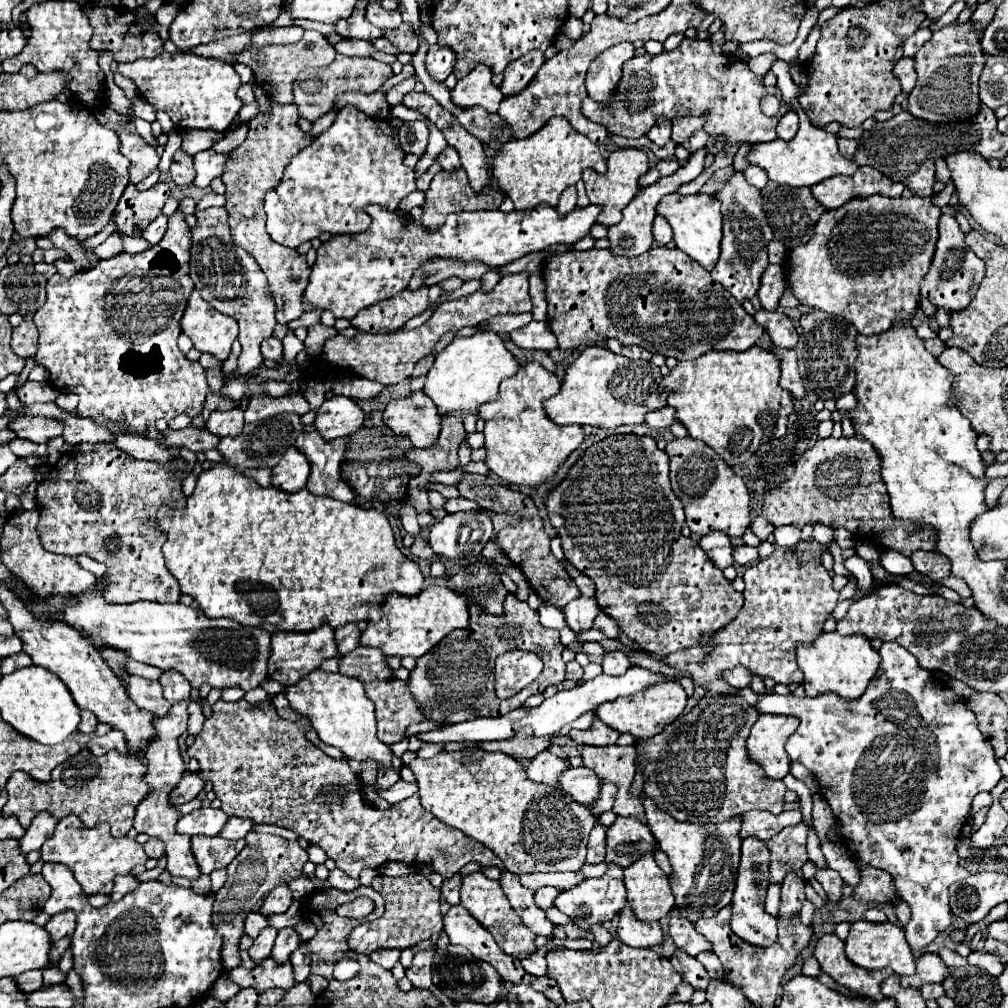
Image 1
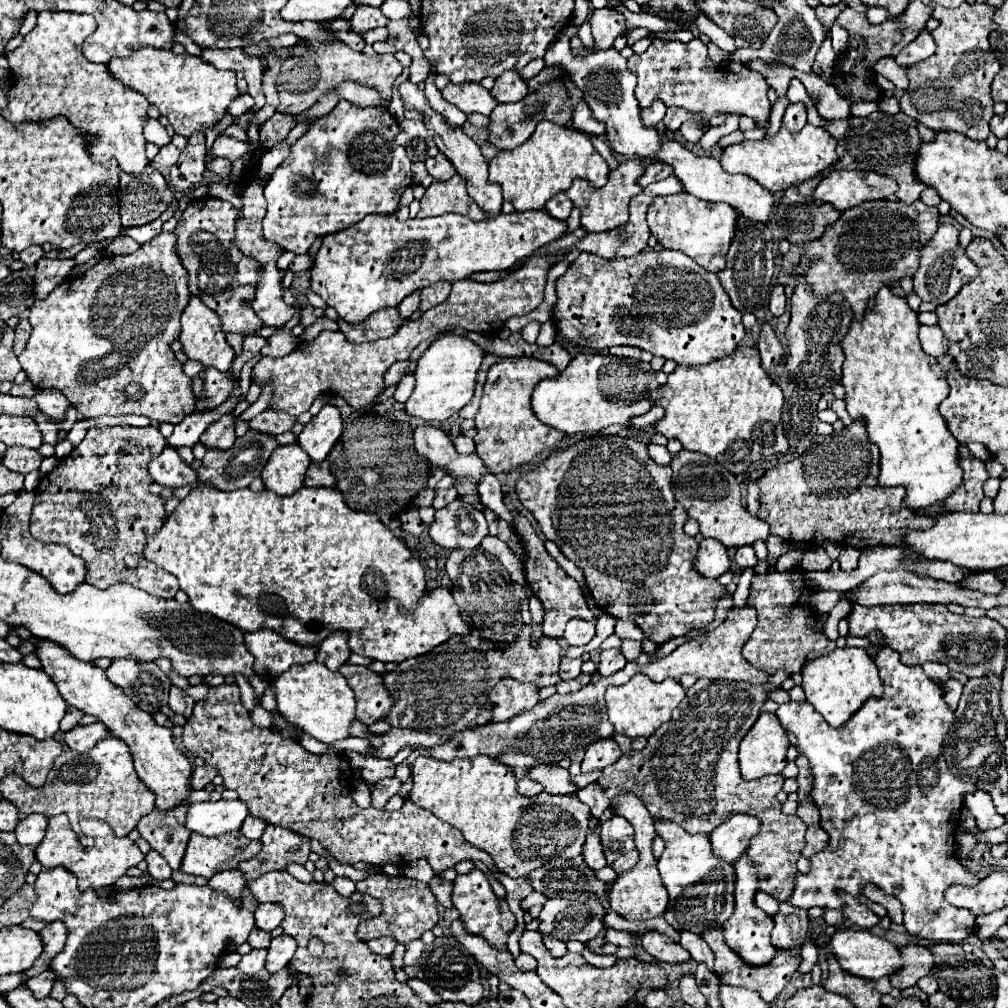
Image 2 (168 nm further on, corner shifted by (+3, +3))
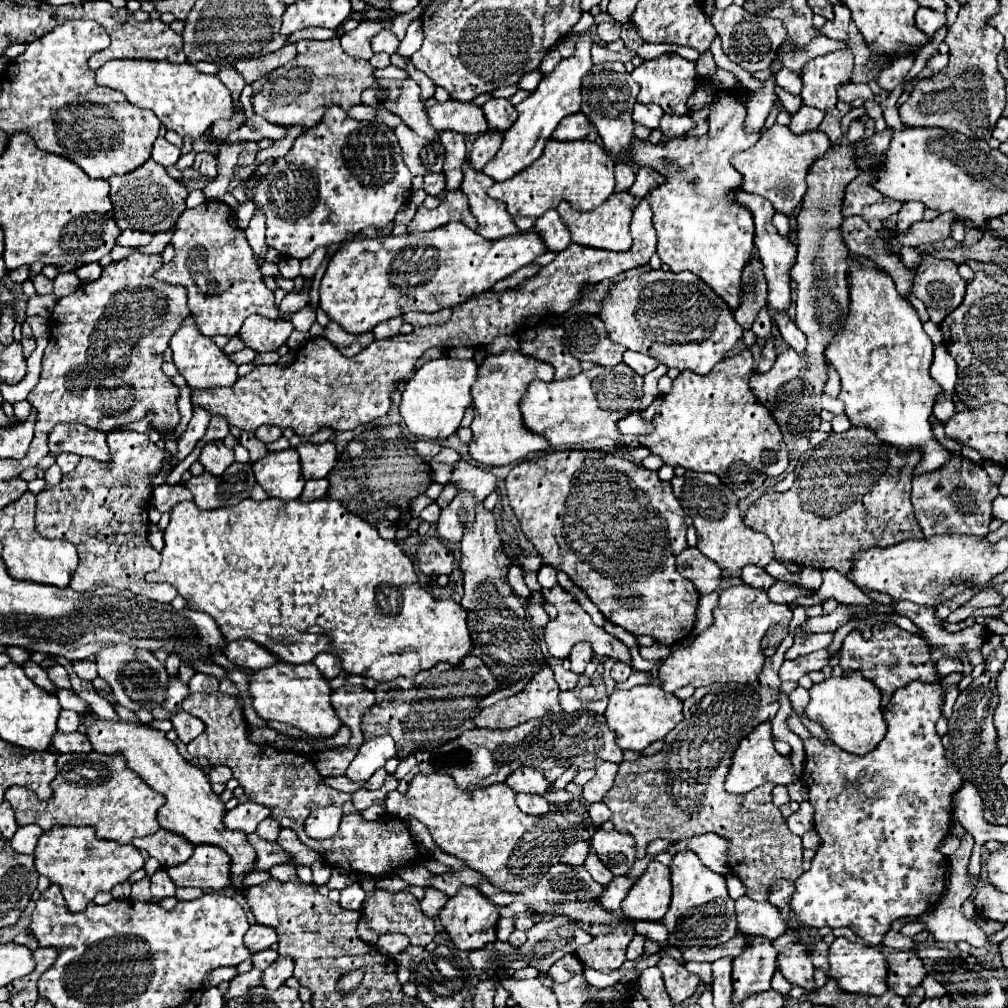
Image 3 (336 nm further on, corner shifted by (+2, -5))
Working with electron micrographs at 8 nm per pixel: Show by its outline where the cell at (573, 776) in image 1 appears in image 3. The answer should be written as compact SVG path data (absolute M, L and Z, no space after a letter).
M521 768L509 774L505 784L515 792L527 792L527 794L543 794L551 784L545 780L545 776L539 770L533 768Z

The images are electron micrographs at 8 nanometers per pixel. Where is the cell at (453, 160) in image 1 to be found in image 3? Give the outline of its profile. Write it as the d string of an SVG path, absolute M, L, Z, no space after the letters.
M427 174L423 178L423 190L431 196L439 196L445 190L445 178L443 174Z

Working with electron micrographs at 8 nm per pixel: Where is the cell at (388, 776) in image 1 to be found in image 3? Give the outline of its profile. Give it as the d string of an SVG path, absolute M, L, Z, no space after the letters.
M381 768L381 770L377 770L377 772L363 784L363 788L367 788L367 790L377 790L377 788L383 786L385 778L387 778L387 772Z

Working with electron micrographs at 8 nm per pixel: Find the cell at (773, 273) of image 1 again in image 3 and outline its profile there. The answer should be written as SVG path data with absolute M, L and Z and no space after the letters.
M779 312L779 314L775 316L775 322L777 322L777 326L779 326L781 338L783 338L793 350L797 350L799 354L803 354L803 352L805 352L805 334L801 334L801 330L799 330L799 328L789 320L789 316L783 314L783 312Z

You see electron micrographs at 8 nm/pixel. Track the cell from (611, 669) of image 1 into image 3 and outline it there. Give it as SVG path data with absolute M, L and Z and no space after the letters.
M615 662L615 666L611 668L611 678L613 678L615 682L625 682L625 680L631 676L631 672L633 672L633 668L625 666L623 662Z

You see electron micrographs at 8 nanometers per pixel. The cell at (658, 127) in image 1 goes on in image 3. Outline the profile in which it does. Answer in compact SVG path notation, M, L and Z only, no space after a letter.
M635 104L635 106L633 106L633 120L635 120L637 124L641 124L641 126L651 128L651 130L659 126L661 116L663 116L663 110L661 110L661 106L657 106L657 104L649 104L649 106L645 106L645 104Z

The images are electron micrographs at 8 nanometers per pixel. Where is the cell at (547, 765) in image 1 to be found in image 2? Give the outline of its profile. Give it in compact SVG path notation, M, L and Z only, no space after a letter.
M528 774L518 780L518 792L524 794L524 796L534 796L534 794L538 794L542 790L544 788L540 786L540 782L532 782L532 778L528 778Z

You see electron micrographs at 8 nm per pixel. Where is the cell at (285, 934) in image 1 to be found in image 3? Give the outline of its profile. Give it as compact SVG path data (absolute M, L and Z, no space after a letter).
M281 956L277 962L273 962L273 966L269 966L263 972L261 986L265 986L267 990L277 990L279 986L285 984L289 976L293 976L293 960L287 956Z

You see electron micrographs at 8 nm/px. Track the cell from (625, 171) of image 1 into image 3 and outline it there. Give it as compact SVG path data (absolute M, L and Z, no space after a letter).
M619 192L607 198L601 206L589 210L589 212L577 212L573 210L567 202L561 202L557 206L557 212L565 226L571 232L571 240L579 246L589 246L589 248L601 248L601 250L611 250L611 252L625 252L631 248L631 214L633 214L633 202L635 198L629 196L627 192Z

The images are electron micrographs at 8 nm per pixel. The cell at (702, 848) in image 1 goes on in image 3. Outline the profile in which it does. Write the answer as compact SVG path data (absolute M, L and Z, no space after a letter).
M683 850L673 856L671 866L671 882L673 882L673 896L671 906L661 920L669 932L669 946L683 948L683 946L719 946L731 940L737 934L737 920L735 920L735 902L727 894L727 884L721 874L713 874L705 868L699 858Z

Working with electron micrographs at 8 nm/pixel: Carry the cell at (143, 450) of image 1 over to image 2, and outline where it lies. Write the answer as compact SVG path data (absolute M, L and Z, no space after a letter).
M166 446L156 458L152 458L152 462L148 462L148 472L154 482L160 482L170 488L180 488L198 482L196 470L184 464L172 446Z

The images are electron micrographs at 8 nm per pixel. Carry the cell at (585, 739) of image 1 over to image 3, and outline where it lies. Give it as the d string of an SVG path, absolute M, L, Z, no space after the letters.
M601 762L597 766L597 774L593 780L589 780L585 786L583 786L583 798L585 802L593 804L593 802L603 802L605 794L611 790L613 786L613 780L615 780L615 774L617 774L617 764L611 764L611 762Z

